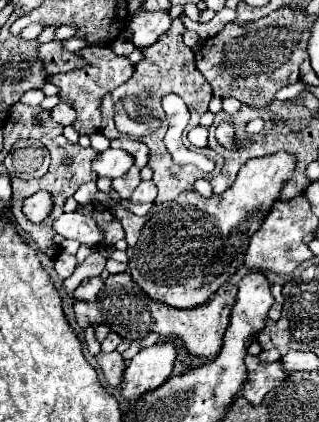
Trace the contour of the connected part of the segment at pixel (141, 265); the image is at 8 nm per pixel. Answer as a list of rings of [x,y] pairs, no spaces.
[[[277,152],[271,156],[247,160],[241,166],[233,186],[219,196],[203,198],[197,192],[183,192],[173,202],[153,204],[149,214],[155,214],[155,216],[143,216],[143,218],[135,216],[133,212],[121,206],[113,206],[113,214],[121,220],[123,230],[127,234],[125,240],[129,244],[127,248],[129,274],[133,282],[137,282],[151,300],[157,300],[173,308],[189,310],[205,304],[237,272],[237,266],[241,266],[251,234],[259,228],[261,220],[265,218],[265,212],[269,212],[269,208],[277,200],[281,186],[291,172],[293,172],[293,158],[287,152]]]

